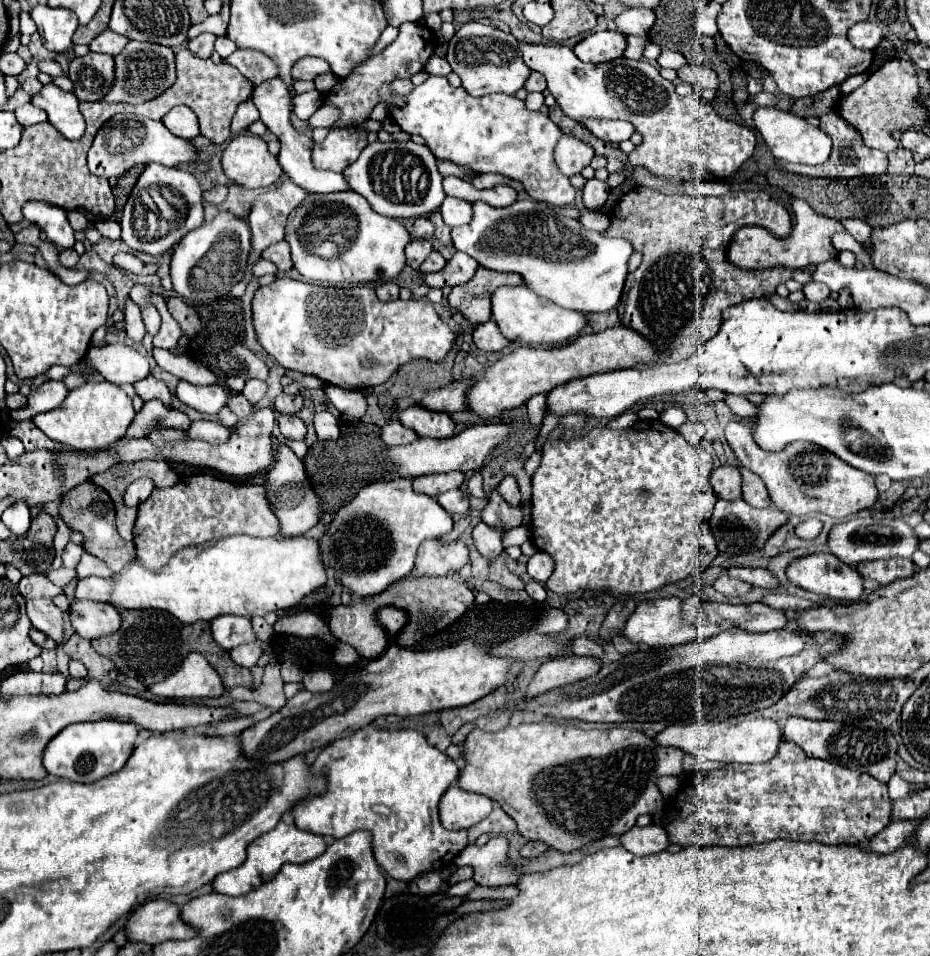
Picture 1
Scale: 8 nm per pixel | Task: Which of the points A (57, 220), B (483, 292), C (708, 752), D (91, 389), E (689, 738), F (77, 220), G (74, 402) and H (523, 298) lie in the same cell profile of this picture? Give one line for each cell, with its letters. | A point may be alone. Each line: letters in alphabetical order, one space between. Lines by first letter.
A
B
C E
D G
F
H

